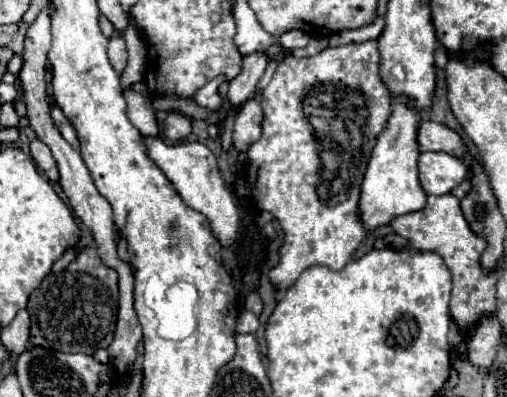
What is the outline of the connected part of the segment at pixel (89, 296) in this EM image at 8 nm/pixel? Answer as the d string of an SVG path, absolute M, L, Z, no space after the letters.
M85 248L63 272L51 272L41 282L29 298L27 312L31 316L31 346L93 356L95 350L107 348L113 340L113 316L117 316L117 274L101 264L95 248Z

